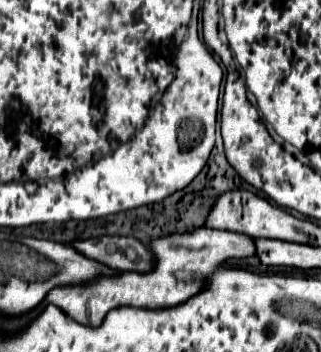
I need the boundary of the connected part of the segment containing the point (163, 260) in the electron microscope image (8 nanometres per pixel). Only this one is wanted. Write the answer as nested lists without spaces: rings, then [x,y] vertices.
[[[201,227],[193,233],[185,235],[169,235],[161,239],[153,239],[147,247],[155,255],[155,269],[145,275],[137,273],[119,273],[117,277],[101,277],[85,287],[59,287],[53,289],[43,303],[59,307],[65,315],[69,315],[79,325],[99,327],[105,315],[117,307],[139,307],[139,309],[169,309],[177,307],[207,285],[211,273],[225,263],[227,259],[243,259],[253,257],[257,253],[255,239],[235,231],[219,231]]]

